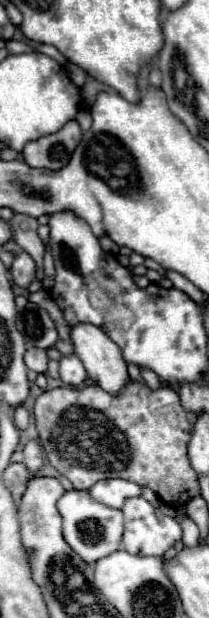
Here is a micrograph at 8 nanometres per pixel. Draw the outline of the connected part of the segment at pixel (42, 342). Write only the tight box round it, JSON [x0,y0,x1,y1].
[21,303,57,349]

